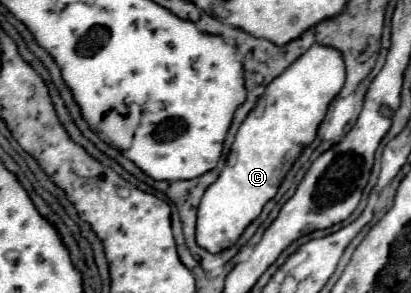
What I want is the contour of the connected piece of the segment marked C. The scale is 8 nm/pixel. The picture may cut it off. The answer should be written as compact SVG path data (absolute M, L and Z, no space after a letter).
M314 44L268 84L264 96L260 96L256 108L252 108L236 134L228 168L222 170L218 180L210 184L202 196L196 226L196 242L200 248L216 254L236 244L244 228L262 212L264 204L276 196L280 182L302 148L314 140L328 104L342 90L344 70L344 58L336 48Z

